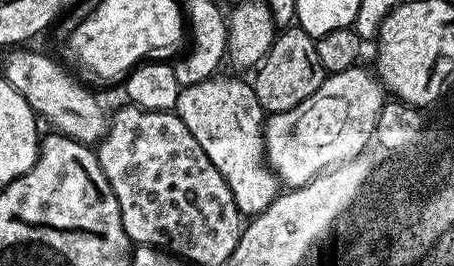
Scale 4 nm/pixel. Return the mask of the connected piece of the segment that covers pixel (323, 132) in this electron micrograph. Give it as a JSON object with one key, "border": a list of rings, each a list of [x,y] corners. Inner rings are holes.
{"border":[[[355,65],[335,75],[327,74],[320,89],[316,89],[316,93],[308,97],[308,101],[300,101],[300,105],[287,111],[273,112],[265,120],[262,143],[266,146],[266,162],[269,163],[271,171],[287,188],[303,187],[319,173],[330,170],[337,163],[359,158],[365,152],[362,150],[374,139],[374,130],[383,102],[384,88],[373,70],[365,71],[362,65]]]}

